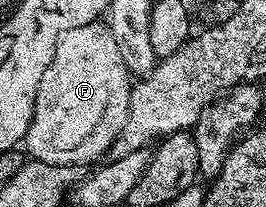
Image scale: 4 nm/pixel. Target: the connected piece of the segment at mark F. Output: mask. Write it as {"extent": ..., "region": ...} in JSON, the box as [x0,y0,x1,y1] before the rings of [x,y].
{"extent":[23,21,131,167],"region":[[[98,21],[79,25],[79,29],[67,29],[67,33],[57,38],[55,57],[51,57],[51,65],[47,65],[43,81],[39,83],[33,120],[23,140],[24,150],[36,162],[49,163],[52,167],[72,167],[81,163],[93,165],[104,160],[127,125],[130,90],[131,76],[115,45],[115,37],[111,37],[108,22]]]}

